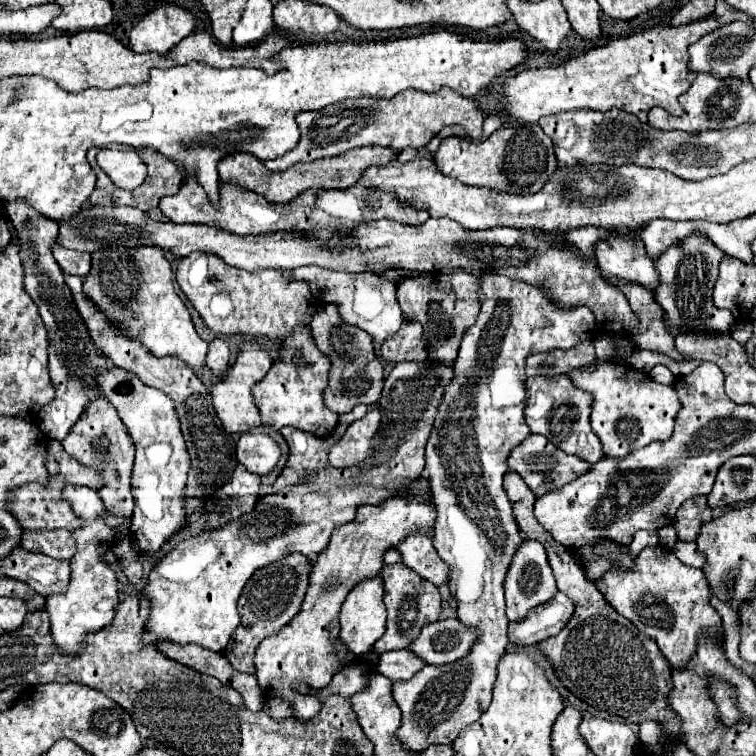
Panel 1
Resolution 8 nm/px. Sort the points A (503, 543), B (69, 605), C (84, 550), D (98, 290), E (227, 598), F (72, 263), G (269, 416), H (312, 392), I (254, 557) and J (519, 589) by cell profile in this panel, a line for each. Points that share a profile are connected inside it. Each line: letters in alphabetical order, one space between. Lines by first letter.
A
B C
D
E I
F
G H
J

